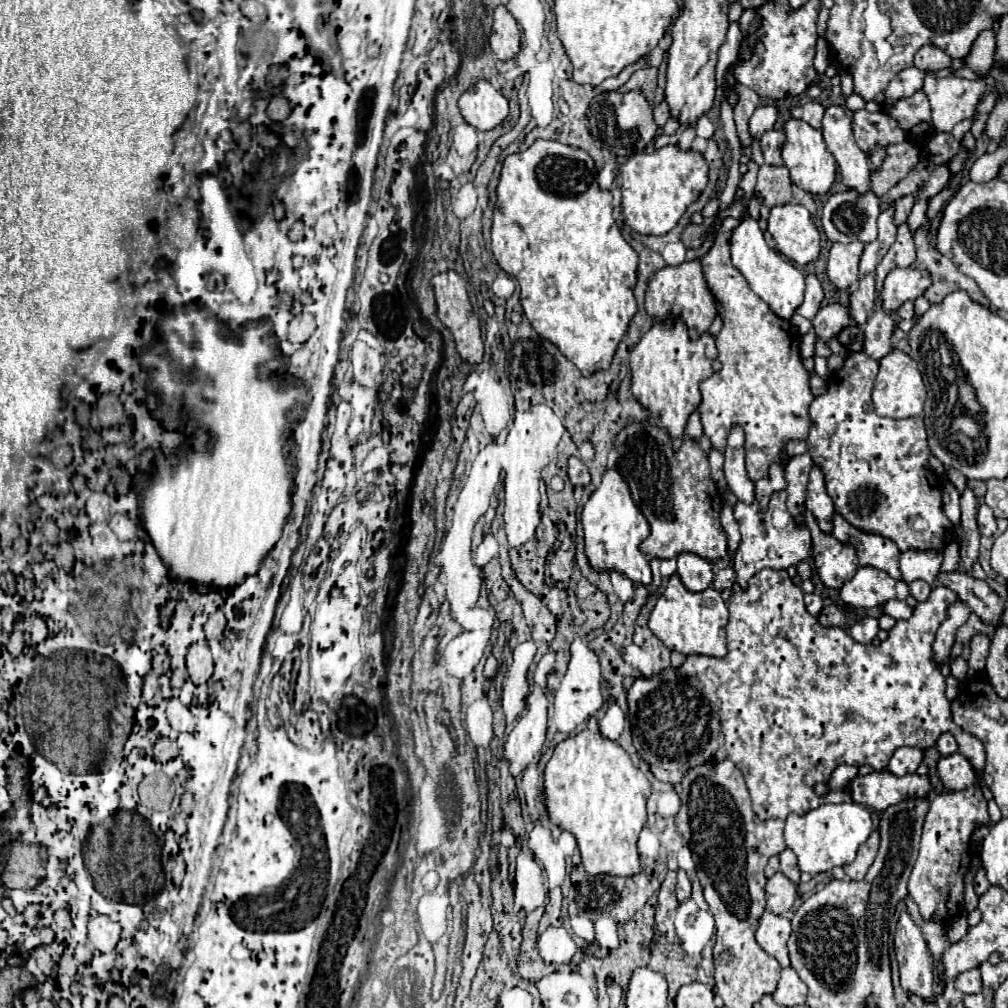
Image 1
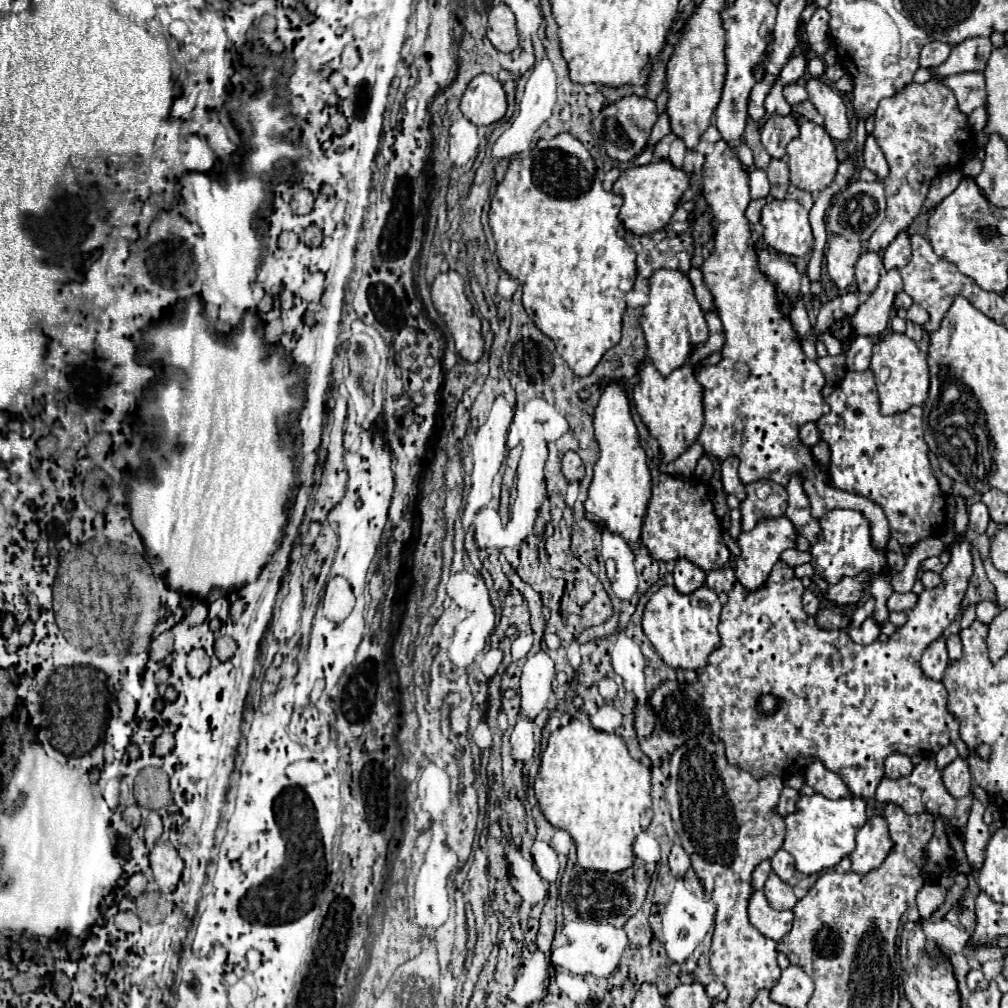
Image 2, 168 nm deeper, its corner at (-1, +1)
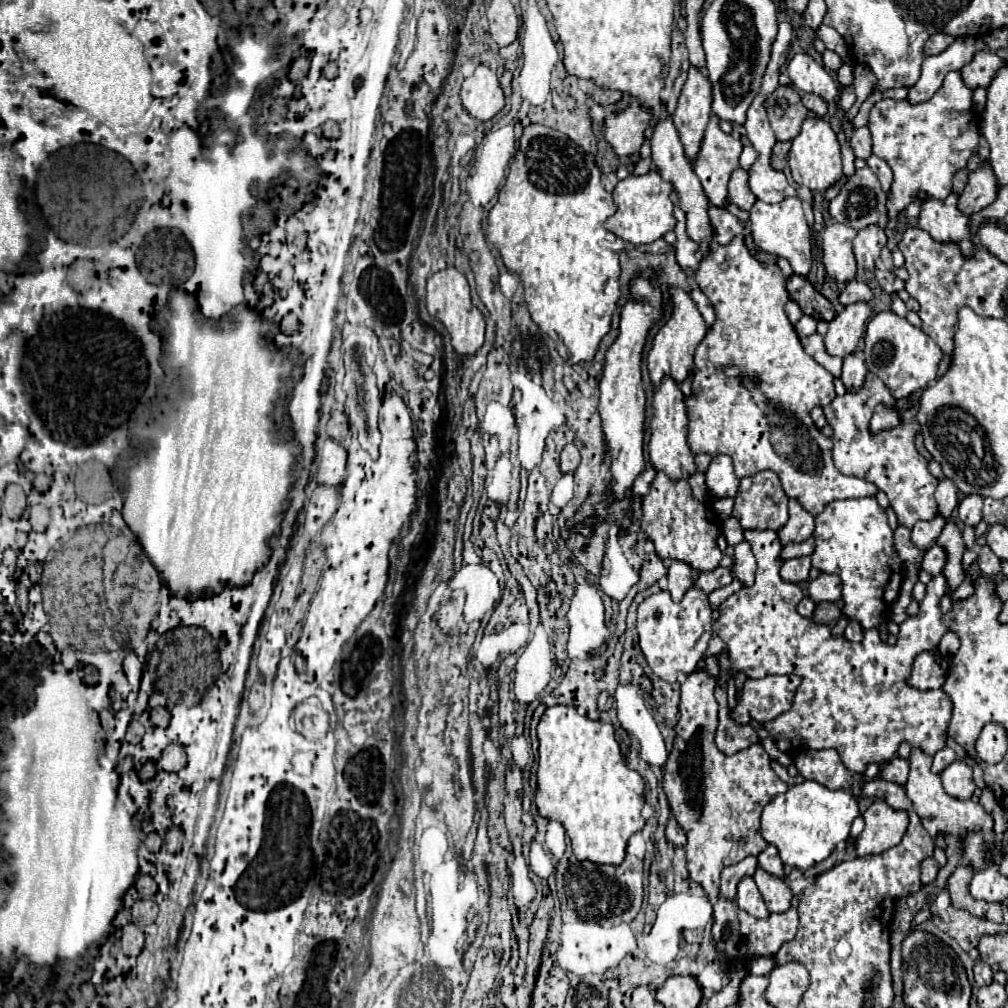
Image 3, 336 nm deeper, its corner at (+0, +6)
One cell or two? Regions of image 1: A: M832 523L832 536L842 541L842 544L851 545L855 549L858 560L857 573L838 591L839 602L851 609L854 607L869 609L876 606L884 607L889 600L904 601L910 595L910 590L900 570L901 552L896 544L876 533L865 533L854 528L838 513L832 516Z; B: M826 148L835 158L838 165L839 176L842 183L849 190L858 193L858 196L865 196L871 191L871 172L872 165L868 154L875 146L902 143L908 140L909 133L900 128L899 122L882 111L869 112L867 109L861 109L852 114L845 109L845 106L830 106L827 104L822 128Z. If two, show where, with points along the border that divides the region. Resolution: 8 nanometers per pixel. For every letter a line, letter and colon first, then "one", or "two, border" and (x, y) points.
A: two, border (858, 567), (870, 565), (882, 569), (896, 579), (903, 580)
B: two, border (851, 114), (853, 139), (867, 154)

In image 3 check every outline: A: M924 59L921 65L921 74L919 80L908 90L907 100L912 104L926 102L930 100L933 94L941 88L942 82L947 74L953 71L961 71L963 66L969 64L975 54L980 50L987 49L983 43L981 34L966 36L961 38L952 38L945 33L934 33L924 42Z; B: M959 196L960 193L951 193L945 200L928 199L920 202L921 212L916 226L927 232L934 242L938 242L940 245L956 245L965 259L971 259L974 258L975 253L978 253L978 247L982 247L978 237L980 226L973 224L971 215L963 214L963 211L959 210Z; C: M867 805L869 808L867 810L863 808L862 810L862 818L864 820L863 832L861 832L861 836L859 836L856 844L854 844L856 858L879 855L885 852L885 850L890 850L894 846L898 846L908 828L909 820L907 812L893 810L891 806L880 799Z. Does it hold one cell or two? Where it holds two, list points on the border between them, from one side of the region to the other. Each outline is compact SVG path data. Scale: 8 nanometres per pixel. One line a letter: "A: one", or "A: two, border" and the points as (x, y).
A: two, border (954, 38), (941, 53), (924, 57)
B: one
C: one

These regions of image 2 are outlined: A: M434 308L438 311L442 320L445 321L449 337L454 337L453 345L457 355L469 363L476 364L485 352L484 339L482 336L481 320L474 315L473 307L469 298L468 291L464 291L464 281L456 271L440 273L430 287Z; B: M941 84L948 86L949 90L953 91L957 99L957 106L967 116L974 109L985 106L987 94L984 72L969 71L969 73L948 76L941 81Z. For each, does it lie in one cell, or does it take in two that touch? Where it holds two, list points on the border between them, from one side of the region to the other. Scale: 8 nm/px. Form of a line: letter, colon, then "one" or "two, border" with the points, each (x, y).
A: one
B: one

